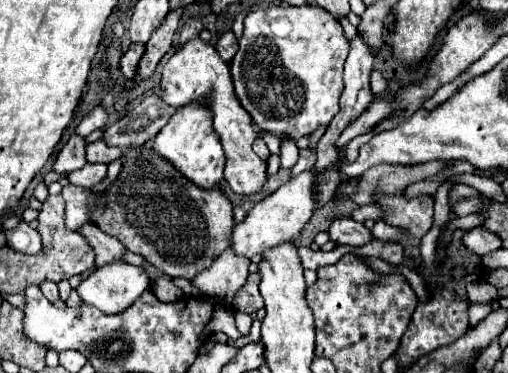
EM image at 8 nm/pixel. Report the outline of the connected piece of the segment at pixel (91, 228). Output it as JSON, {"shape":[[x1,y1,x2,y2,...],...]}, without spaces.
{"shape":[[96,224,84,226,84,230,80,230,80,234,84,234,84,238,88,238,90,246,96,252,96,268,102,268,110,262,124,260,124,252,126,252,124,244,118,238,104,234]]}

